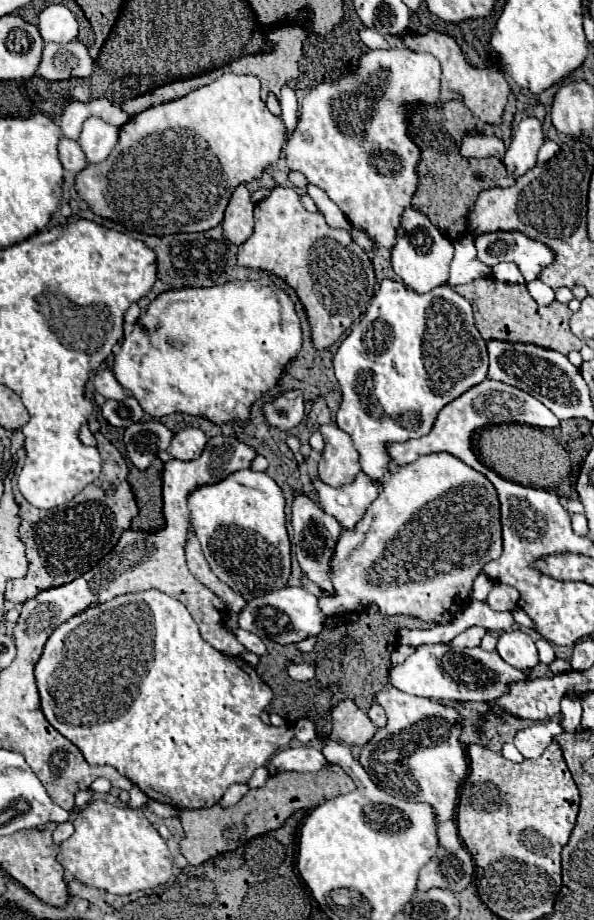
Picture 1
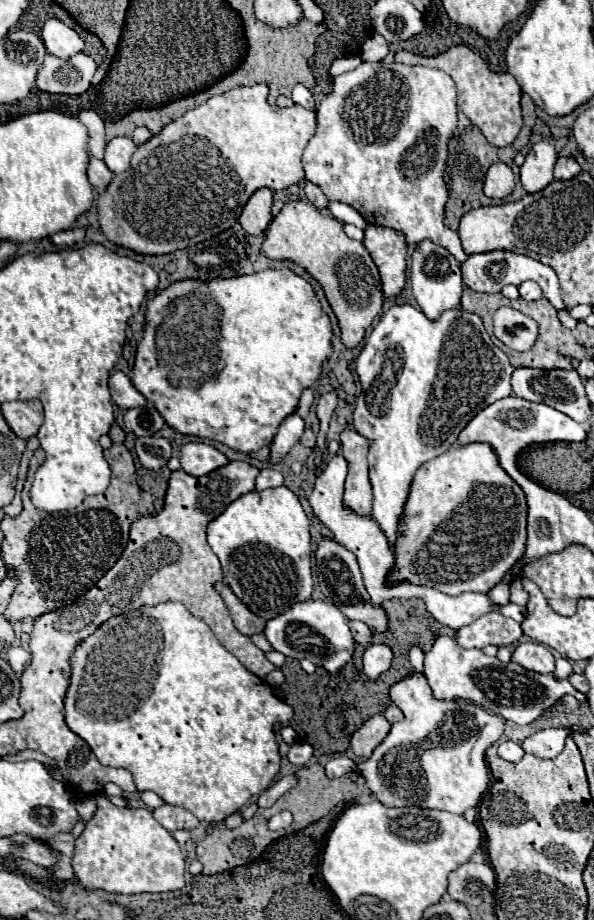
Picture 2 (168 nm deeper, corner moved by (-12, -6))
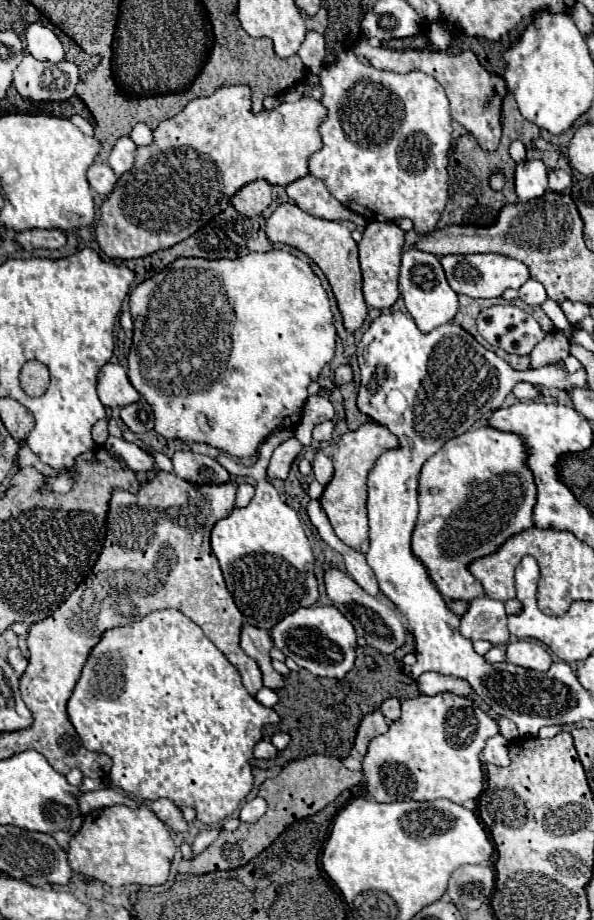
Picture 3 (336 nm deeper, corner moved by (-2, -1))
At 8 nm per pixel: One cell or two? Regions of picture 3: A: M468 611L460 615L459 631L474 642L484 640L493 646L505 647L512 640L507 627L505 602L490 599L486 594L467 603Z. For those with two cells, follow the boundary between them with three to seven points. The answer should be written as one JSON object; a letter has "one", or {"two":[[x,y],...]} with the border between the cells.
{"A":"one"}

